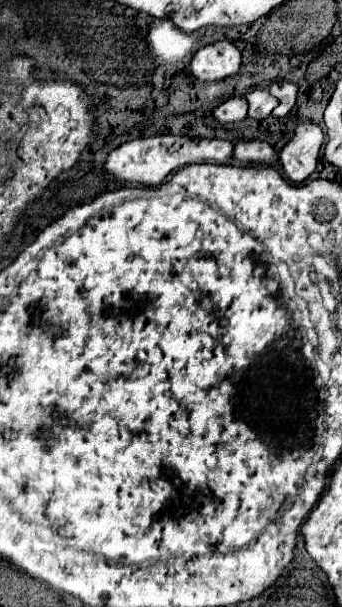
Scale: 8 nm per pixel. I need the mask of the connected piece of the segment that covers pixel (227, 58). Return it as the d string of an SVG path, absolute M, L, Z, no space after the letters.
M227 40L203 46L191 60L189 68L197 80L215 82L235 76L241 66L241 52Z

